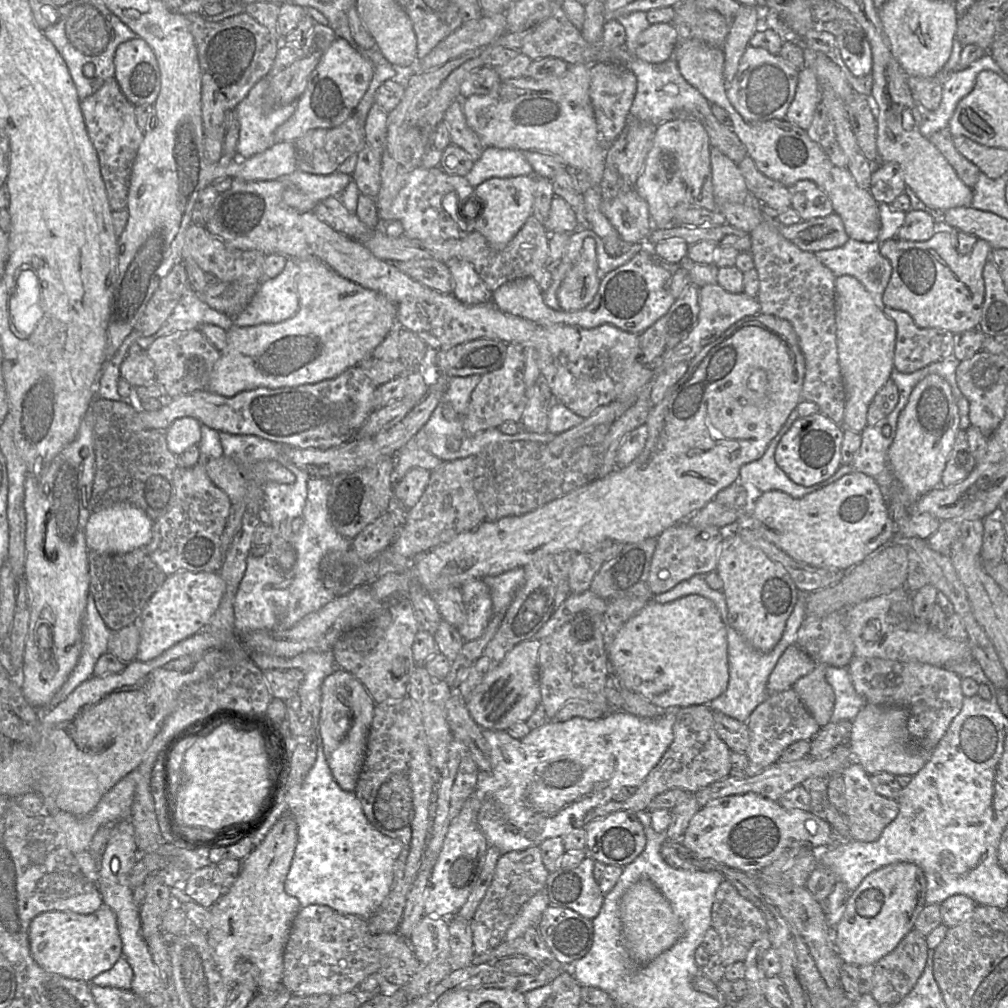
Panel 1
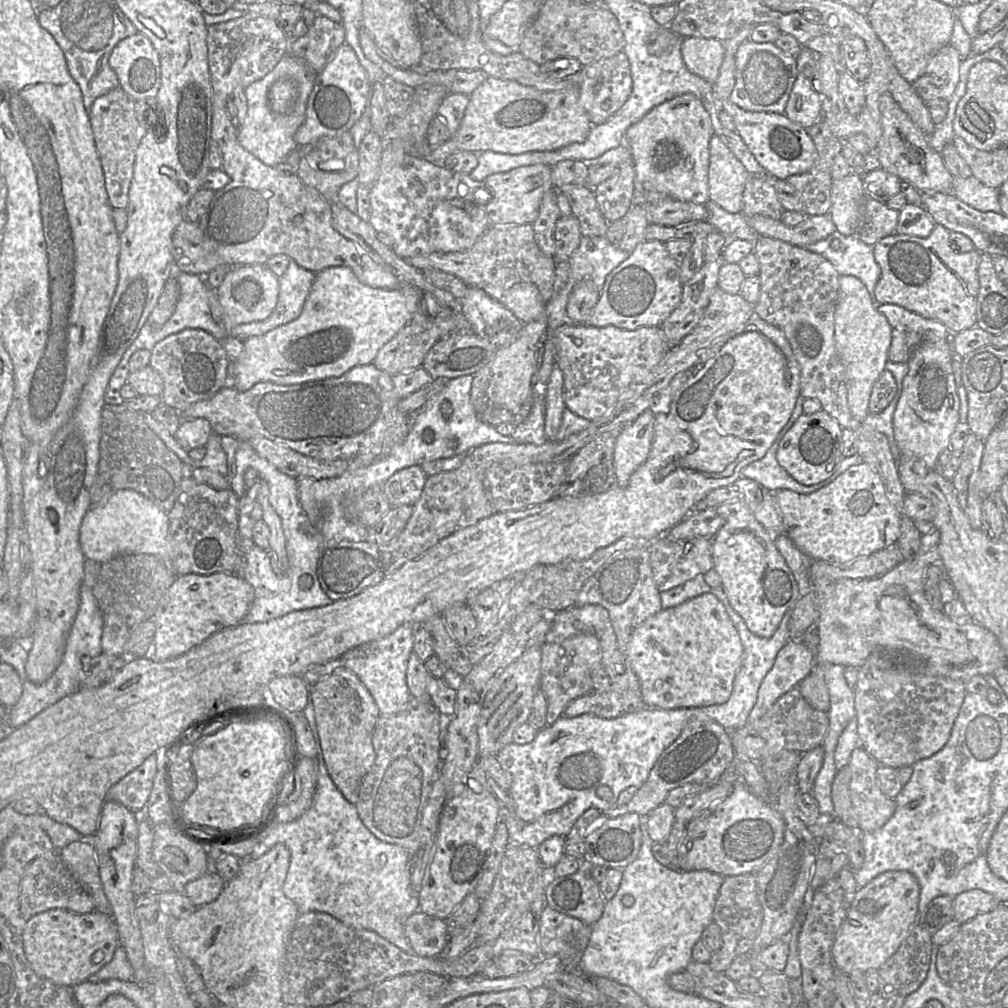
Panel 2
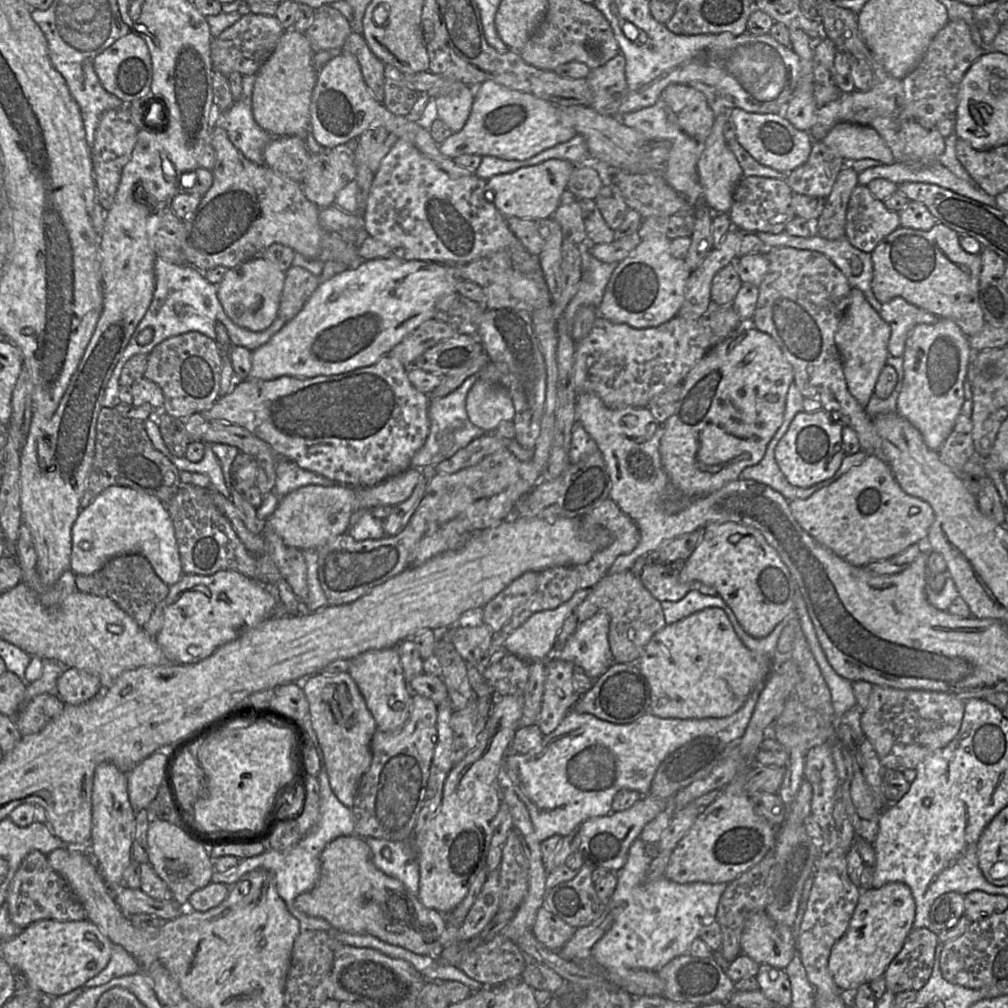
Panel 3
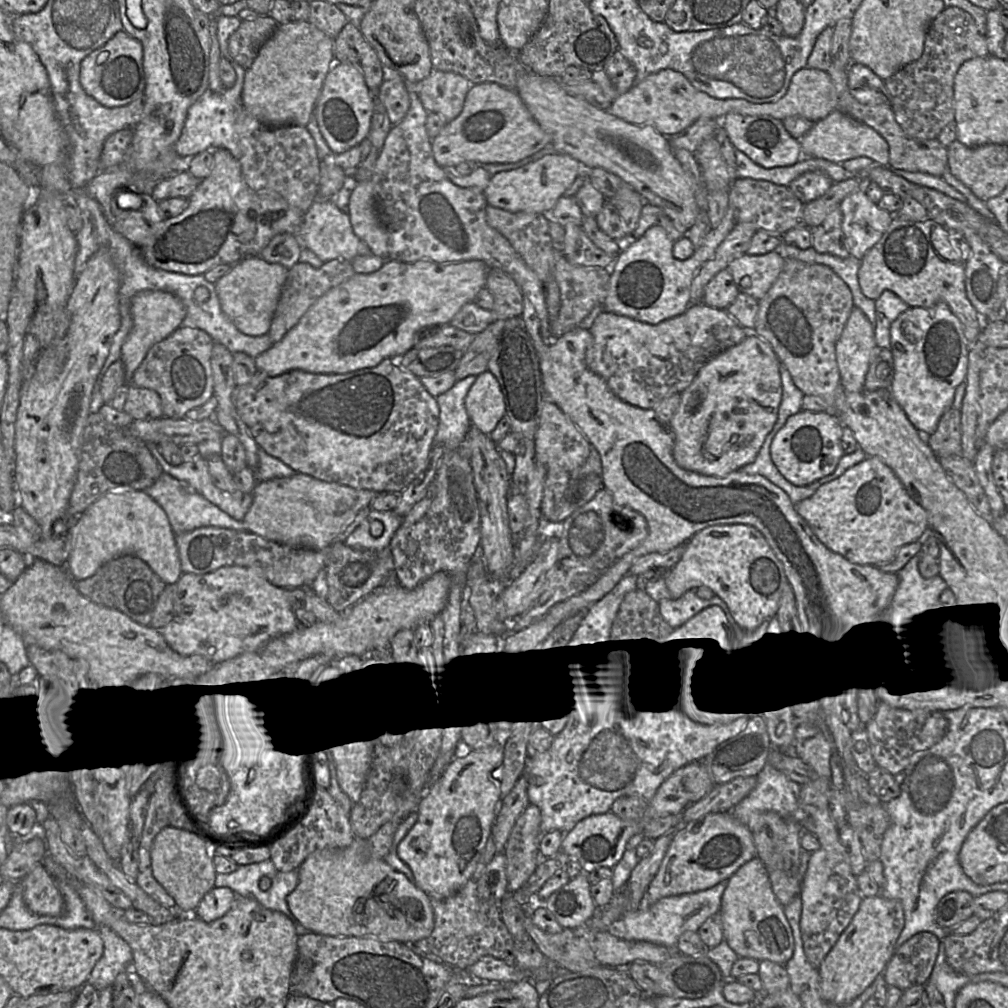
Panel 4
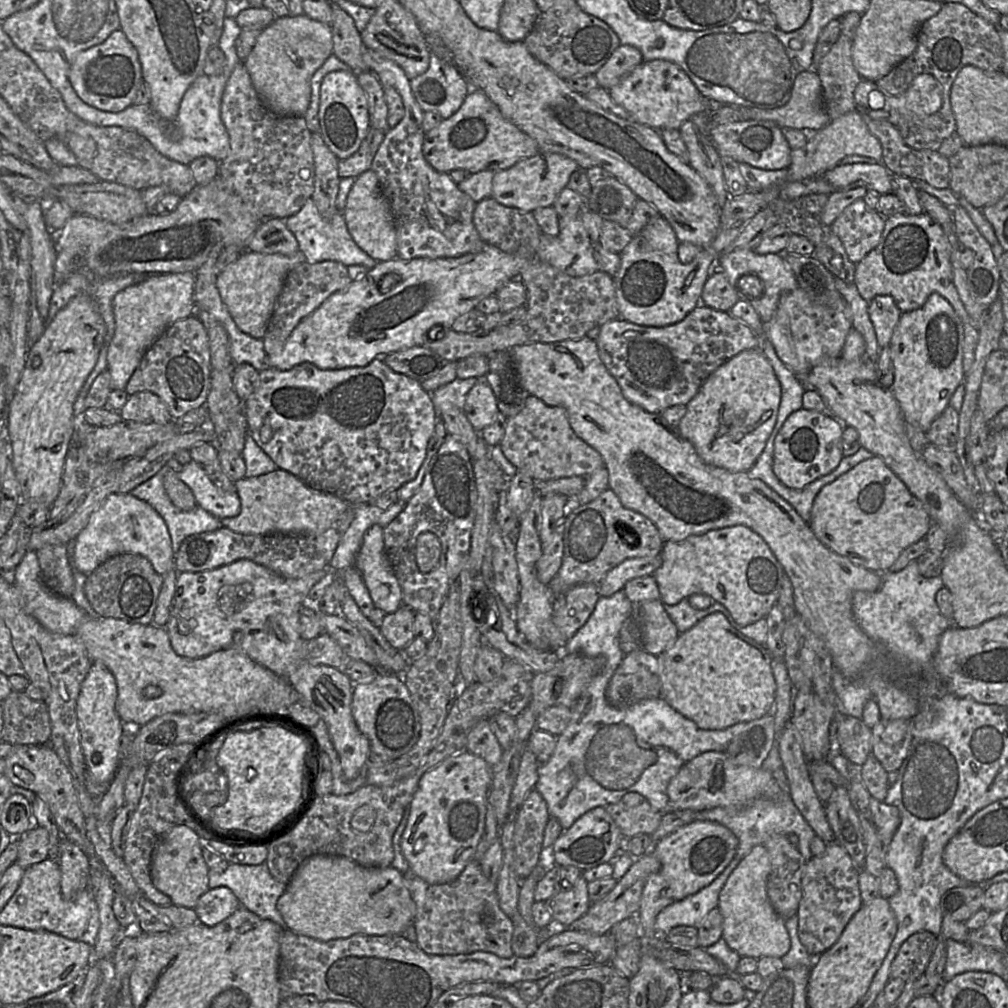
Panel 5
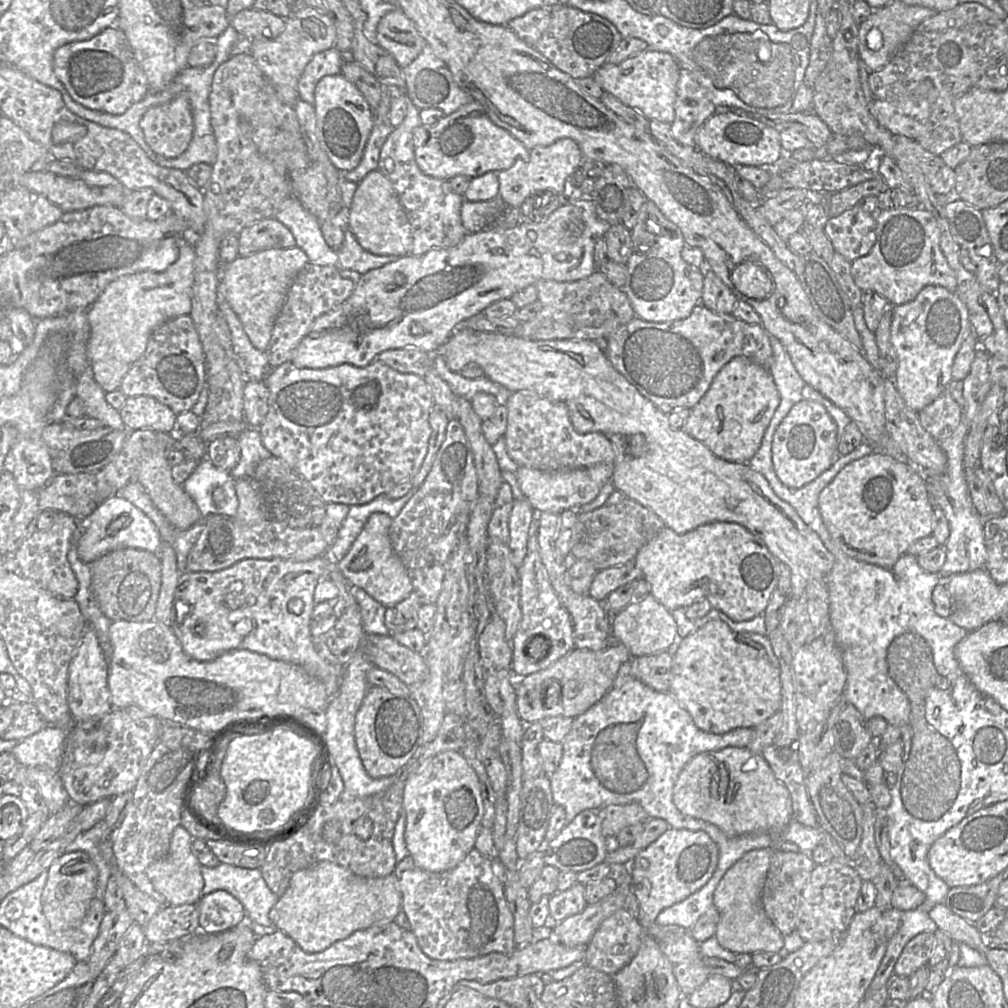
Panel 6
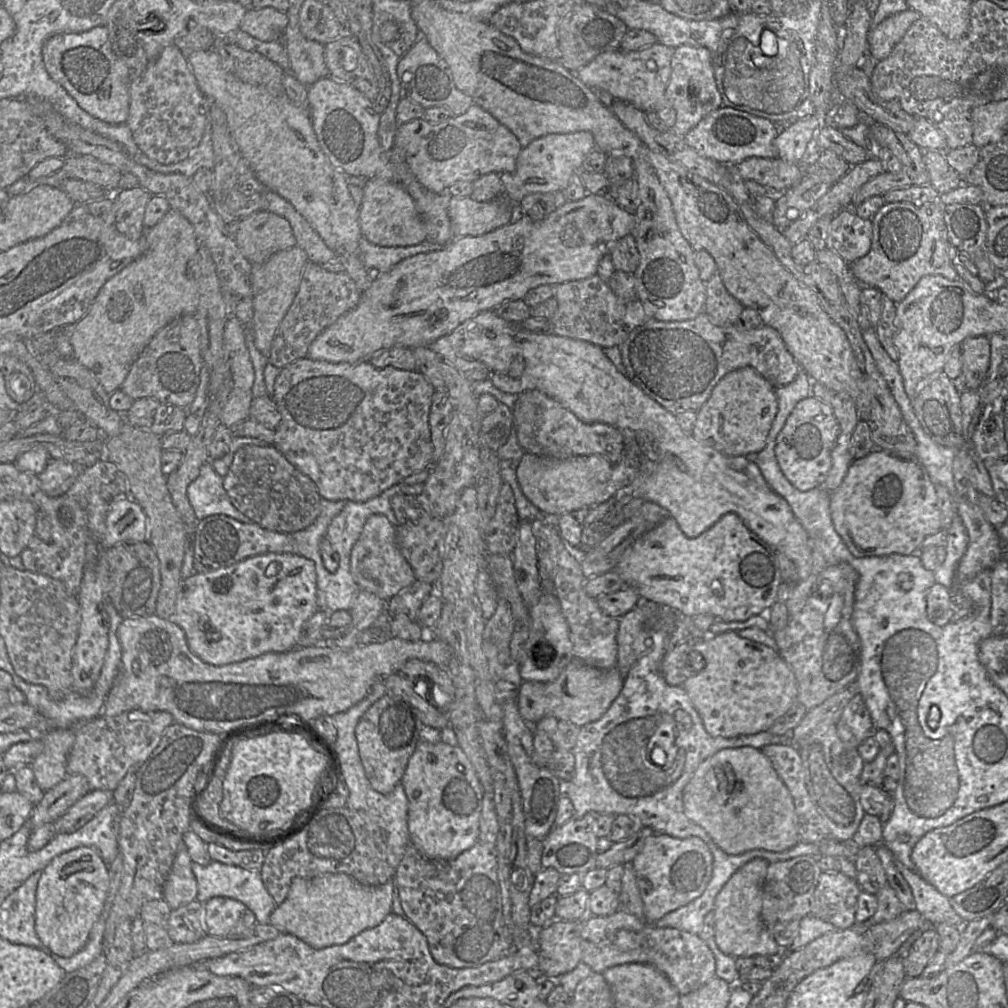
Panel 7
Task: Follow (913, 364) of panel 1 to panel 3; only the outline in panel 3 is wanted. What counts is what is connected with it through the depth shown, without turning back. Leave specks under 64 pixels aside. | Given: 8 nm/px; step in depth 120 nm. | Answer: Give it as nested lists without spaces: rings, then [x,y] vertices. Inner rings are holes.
[[[895,297],[882,304],[879,316],[890,326],[888,352],[890,356],[897,358],[903,356],[906,340],[915,326],[934,324],[939,319],[937,316],[908,303],[901,297]]]

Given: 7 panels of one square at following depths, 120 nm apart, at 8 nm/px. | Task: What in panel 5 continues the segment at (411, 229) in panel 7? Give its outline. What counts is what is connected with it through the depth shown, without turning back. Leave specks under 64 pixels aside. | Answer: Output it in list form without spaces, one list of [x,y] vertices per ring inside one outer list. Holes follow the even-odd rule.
[[[369,169],[358,177],[348,194],[344,219],[355,243],[370,257],[387,261],[397,257],[396,227],[389,201],[384,196],[376,173]]]

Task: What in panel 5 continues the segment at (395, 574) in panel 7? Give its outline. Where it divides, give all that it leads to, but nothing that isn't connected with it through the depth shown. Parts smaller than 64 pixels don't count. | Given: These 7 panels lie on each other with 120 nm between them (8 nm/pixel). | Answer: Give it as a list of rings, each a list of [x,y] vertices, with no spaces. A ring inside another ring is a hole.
[[[372,525],[365,533],[355,567],[359,570],[377,609],[385,614],[394,613],[403,604],[402,589],[385,553],[384,528]]]

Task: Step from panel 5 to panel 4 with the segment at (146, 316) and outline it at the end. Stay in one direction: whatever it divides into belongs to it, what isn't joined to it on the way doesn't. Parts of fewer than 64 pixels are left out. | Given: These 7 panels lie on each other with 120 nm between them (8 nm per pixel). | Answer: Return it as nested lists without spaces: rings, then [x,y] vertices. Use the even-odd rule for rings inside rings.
[[[142,290],[131,299],[132,328],[121,347],[120,361],[125,369],[126,384],[131,383],[135,370],[146,357],[149,349],[159,341],[172,334],[186,315],[187,309],[175,295],[160,290]]]

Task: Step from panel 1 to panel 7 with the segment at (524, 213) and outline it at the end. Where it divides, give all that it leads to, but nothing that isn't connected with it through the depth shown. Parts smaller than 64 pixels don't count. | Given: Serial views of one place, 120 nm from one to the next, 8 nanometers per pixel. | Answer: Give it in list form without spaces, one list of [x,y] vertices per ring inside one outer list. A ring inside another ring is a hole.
[[[587,131],[548,134],[536,138],[522,148],[513,172],[499,174],[503,193],[512,202],[519,203],[525,196],[532,193],[562,191],[568,185],[570,177],[581,170],[582,162],[594,149],[594,137]]]

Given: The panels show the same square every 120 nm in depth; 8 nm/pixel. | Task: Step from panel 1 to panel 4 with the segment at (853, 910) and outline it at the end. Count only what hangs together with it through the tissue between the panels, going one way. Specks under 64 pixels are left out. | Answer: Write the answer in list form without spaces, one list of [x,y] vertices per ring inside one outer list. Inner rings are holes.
[[[881,893],[864,897],[851,922],[818,968],[821,998],[836,1005],[846,1005],[857,998],[885,970],[904,924],[900,900],[887,899]]]

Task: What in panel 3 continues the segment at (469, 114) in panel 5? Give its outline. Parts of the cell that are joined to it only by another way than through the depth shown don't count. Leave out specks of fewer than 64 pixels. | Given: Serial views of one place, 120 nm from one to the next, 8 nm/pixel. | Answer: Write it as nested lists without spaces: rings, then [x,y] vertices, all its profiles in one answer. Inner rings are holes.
[[[485,81],[475,88],[475,98],[466,124],[440,143],[439,151],[451,159],[473,154],[504,160],[526,160],[576,135],[574,127],[562,122],[561,108],[552,102]]]

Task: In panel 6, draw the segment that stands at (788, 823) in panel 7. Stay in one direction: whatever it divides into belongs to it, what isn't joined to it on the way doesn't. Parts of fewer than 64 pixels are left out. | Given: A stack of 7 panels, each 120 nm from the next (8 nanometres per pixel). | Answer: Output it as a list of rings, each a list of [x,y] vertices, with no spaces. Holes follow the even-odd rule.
[[[726,747],[719,751],[708,751],[694,756],[678,776],[673,789],[673,803],[683,814],[717,826],[728,837],[737,837],[752,833],[766,833],[770,836],[780,836],[793,819],[792,802],[788,790],[775,778],[762,755],[751,752],[747,747]]]

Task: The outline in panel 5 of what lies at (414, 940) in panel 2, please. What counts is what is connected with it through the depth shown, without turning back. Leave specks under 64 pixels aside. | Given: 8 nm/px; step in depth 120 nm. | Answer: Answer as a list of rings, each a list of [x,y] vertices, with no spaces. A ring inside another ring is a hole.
[[[315,854],[302,861],[276,908],[288,929],[322,942],[357,934],[401,935],[416,916],[416,904],[399,870],[366,867],[345,856],[328,854]]]

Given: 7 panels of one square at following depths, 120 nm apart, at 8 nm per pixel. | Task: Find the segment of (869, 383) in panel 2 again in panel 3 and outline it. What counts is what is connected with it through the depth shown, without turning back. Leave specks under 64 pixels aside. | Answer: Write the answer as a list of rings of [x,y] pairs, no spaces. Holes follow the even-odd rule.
[[[852,288],[850,303],[835,334],[835,343],[842,360],[843,373],[849,393],[862,408],[866,408],[874,394],[879,374],[886,364],[891,329],[872,308],[863,292]]]

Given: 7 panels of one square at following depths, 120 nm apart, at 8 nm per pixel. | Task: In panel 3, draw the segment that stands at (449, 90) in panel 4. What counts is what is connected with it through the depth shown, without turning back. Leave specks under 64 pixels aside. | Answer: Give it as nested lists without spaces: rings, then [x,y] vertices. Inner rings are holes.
[[[465,85],[458,94],[434,98],[437,117],[452,133],[460,131],[469,118],[474,98],[475,88],[468,85]]]

